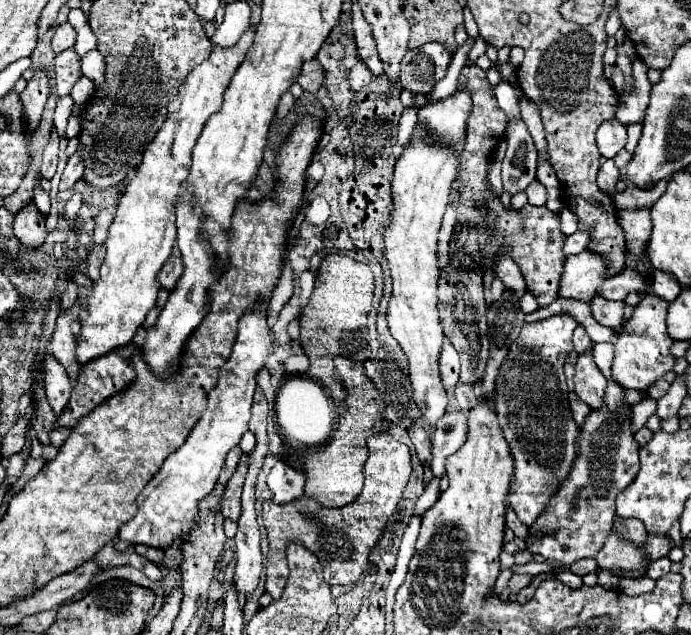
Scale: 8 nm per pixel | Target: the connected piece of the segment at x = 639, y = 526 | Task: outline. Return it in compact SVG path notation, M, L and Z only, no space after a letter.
M616 517L614 519L614 531L622 531L622 535L626 535L626 539L630 539L630 543L634 543L634 545L642 545L646 541L644 523L638 519Z

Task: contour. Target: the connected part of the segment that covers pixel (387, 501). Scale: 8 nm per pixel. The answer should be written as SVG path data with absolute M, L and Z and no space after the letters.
M376 433L368 439L368 461L364 465L364 489L362 493L356 497L356 501L352 501L350 505L342 507L342 509L324 509L322 505L318 505L314 499L308 497L300 497L296 501L290 501L286 505L278 505L274 501L264 501L262 505L262 519L264 519L264 527L268 533L268 555L266 555L266 579L270 579L270 595L276 595L276 599L280 599L286 579L280 581L276 577L286 575L286 547L290 543L300 543L306 549L310 549L318 561L326 567L324 571L324 581L328 585L352 585L356 583L362 573L368 567L368 555L372 551L372 547L378 543L388 517L392 517L392 513L396 511L396 505L410 481L412 475L412 455L408 445L396 441L390 433Z

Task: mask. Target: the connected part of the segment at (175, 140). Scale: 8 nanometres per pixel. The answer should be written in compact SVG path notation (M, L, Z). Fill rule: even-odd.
M248 27L236 45L214 45L206 63L198 65L186 77L176 99L168 105L166 123L146 147L136 177L128 183L124 195L120 197L116 217L108 229L106 257L100 267L100 279L88 293L84 305L86 315L82 317L82 331L78 335L80 363L106 355L116 347L128 345L136 329L142 325L146 313L154 307L156 293L160 289L156 275L172 257L172 249L176 245L176 203L180 187L190 173L190 155L194 143L198 141L198 135L208 117L218 111L222 93L242 63L252 41L254 27Z

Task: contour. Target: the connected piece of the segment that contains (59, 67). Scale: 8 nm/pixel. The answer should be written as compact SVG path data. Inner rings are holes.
M66 49L56 55L54 59L54 81L56 81L56 93L58 97L70 95L74 83L80 77L80 61L74 53L74 49Z

